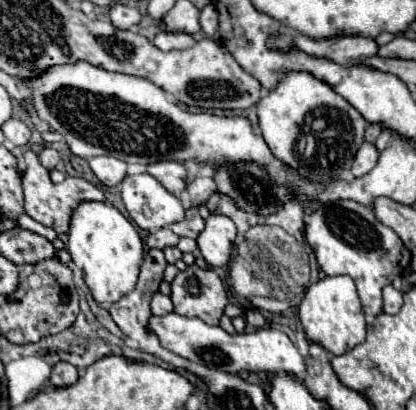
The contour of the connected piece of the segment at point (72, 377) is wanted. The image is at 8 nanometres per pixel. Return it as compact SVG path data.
M58 362L54 368L52 368L52 374L50 374L50 384L54 388L66 388L70 384L74 384L78 380L78 372L72 364L68 362Z

